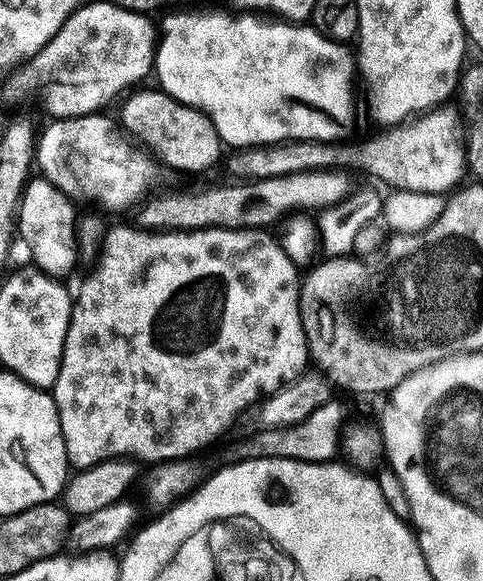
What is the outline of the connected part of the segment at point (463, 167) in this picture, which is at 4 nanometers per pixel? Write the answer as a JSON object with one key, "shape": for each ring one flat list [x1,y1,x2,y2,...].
{"shape":[[449,108,430,109,414,116,408,123,386,128,370,141,362,140,356,168,378,177,383,184,389,185,385,187,390,190,406,189,442,195,456,190,466,180,465,173,467,177,467,129,462,114,456,108]]}

